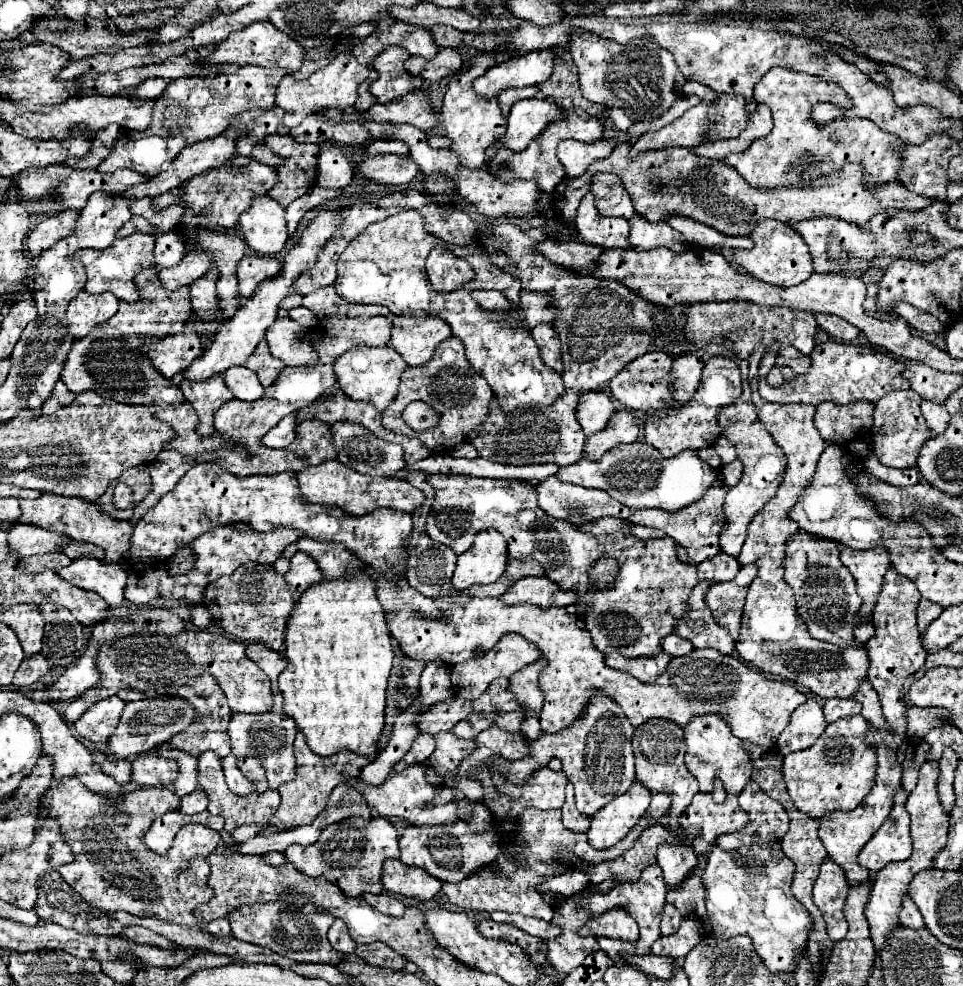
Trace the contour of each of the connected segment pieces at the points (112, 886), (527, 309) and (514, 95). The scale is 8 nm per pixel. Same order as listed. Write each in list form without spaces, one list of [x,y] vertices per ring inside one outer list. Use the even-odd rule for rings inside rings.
[[[77,778],[63,780],[43,792],[35,832],[39,832],[43,818],[55,818],[61,826],[63,840],[75,854],[73,862],[61,866],[57,872],[93,908],[105,912],[123,910],[139,918],[157,918],[183,926],[205,928],[207,922],[197,920],[193,910],[199,904],[209,902],[213,896],[213,890],[207,886],[209,866],[205,858],[219,844],[219,832],[199,824],[185,826],[173,838],[171,850],[167,850],[167,854],[155,854],[143,844],[143,834],[149,830],[155,818],[163,816],[165,812],[179,810],[181,798],[165,786],[139,788],[125,792],[125,796],[127,794],[133,794],[141,804],[135,808],[133,814],[129,814],[127,826],[117,826],[113,822],[115,814],[99,814],[105,810],[115,810],[113,800],[91,792]],[[185,862],[189,862],[191,872],[181,872],[181,866]]]
[[[521,290],[521,308],[519,316],[525,320],[529,328],[533,328],[539,322],[551,322],[557,314],[557,310],[551,306],[553,298],[549,294],[541,292],[525,292]]]
[[[527,86],[527,88],[507,88],[503,90],[497,98],[499,98],[499,106],[501,106],[501,112],[503,116],[509,114],[509,108],[517,102],[517,100],[523,100],[525,96],[535,96],[539,92],[537,86]]]

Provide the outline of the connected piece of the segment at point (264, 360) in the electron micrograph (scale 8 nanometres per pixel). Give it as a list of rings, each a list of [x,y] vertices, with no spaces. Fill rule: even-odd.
[[[265,340],[259,342],[259,346],[257,346],[255,352],[249,356],[249,360],[247,360],[245,366],[259,376],[259,380],[261,380],[261,384],[263,384],[265,388],[271,386],[271,382],[275,382],[275,378],[279,376],[279,372],[285,368],[283,362],[279,362],[277,358],[271,356],[269,346],[267,346]]]

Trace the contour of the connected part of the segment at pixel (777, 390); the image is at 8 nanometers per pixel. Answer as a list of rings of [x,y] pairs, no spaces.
[[[825,342],[825,344],[817,344],[811,352],[811,368],[807,374],[801,374],[791,378],[791,380],[783,380],[781,386],[771,386],[766,381],[766,377],[770,370],[775,368],[775,352],[779,350],[781,344],[773,344],[767,348],[767,356],[761,362],[759,368],[759,394],[769,402],[780,404],[821,404],[821,402],[835,402],[835,404],[851,404],[851,402],[859,402],[859,400],[869,400],[869,402],[877,402],[879,398],[883,398],[887,392],[893,390],[908,390],[910,383],[907,378],[903,378],[903,370],[905,364],[891,358],[889,354],[883,352],[875,352],[873,348],[865,348],[865,346],[853,346],[853,344],[837,344],[837,342]]]

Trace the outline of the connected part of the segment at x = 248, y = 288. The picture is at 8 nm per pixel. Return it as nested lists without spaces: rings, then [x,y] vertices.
[[[245,256],[237,266],[239,276],[239,292],[243,298],[251,298],[255,294],[259,282],[267,278],[275,278],[281,272],[281,262],[271,256]]]

